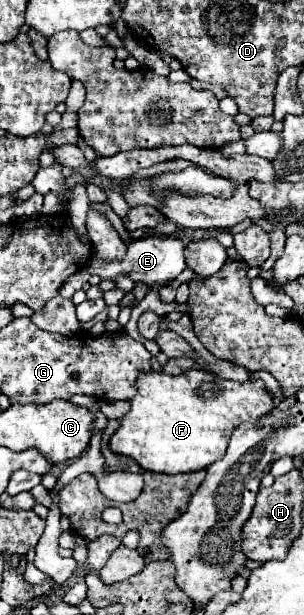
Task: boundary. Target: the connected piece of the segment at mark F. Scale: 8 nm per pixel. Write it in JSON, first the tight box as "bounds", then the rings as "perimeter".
{"bounds":[109,369,275,473],"perimeter":[[[191,369],[175,377],[167,373],[145,373],[137,379],[137,395],[129,403],[131,409],[121,419],[121,427],[111,437],[109,447],[113,453],[129,455],[145,471],[157,473],[189,473],[209,467],[225,455],[229,437],[237,425],[259,421],[263,415],[275,409],[275,401],[267,393],[261,379],[237,383],[201,369]]]}

